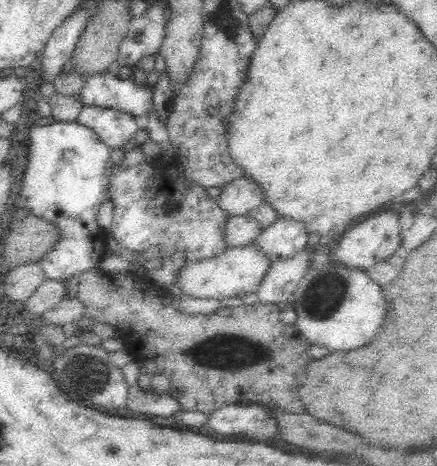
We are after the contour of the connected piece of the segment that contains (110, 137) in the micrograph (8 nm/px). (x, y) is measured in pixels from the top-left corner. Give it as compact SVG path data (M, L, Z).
M84 106L77 121L94 129L110 148L122 147L142 128L132 113L94 106Z

